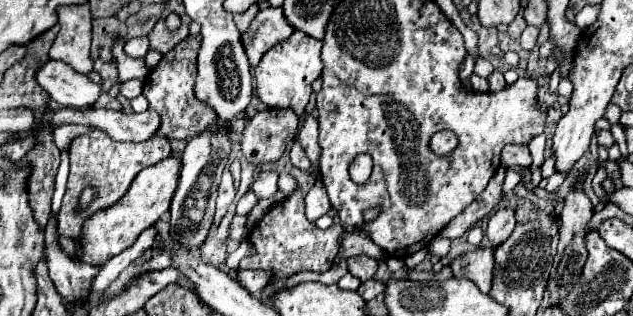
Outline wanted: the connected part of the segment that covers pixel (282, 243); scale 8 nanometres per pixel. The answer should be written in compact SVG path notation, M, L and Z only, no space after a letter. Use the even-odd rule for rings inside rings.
M297 189L283 203L275 205L275 209L269 209L267 215L253 229L251 245L257 249L257 255L243 257L239 263L239 269L273 269L277 271L277 279L289 277L303 269L323 273L331 269L333 259L339 253L341 239L343 239L343 227L339 223L333 223L329 229L321 231L315 227L315 223L307 221L303 193L301 189Z

